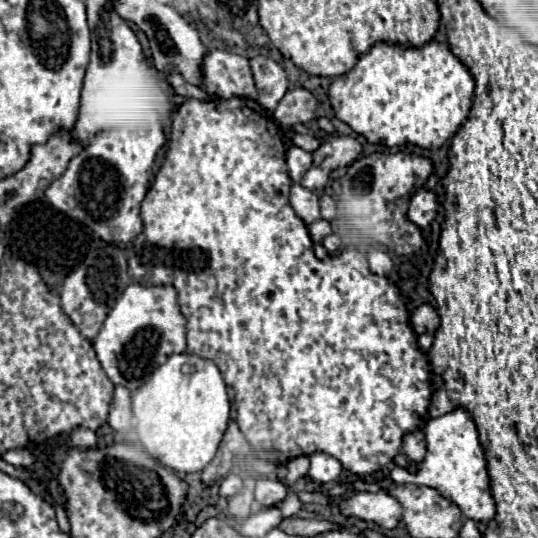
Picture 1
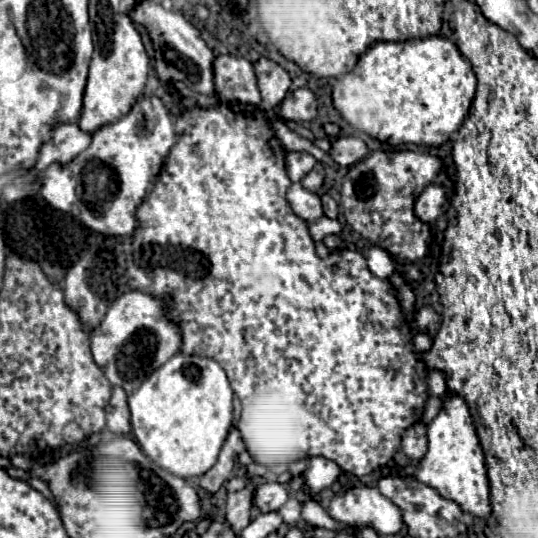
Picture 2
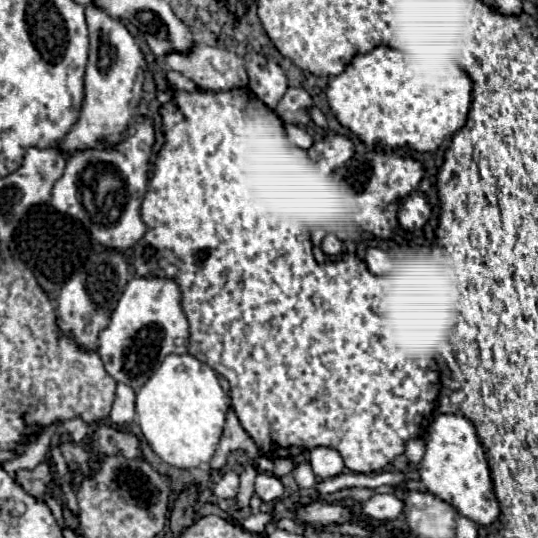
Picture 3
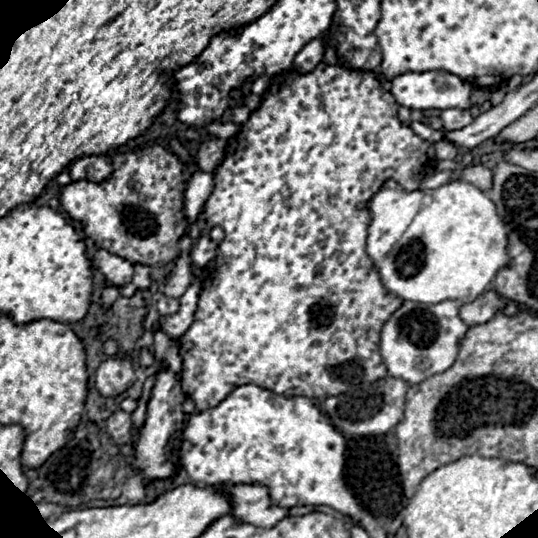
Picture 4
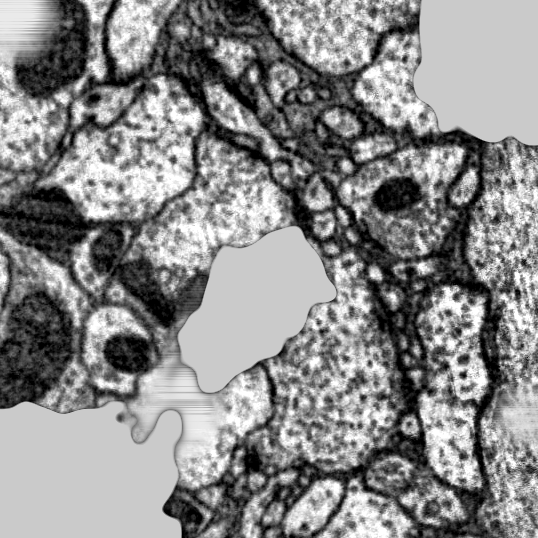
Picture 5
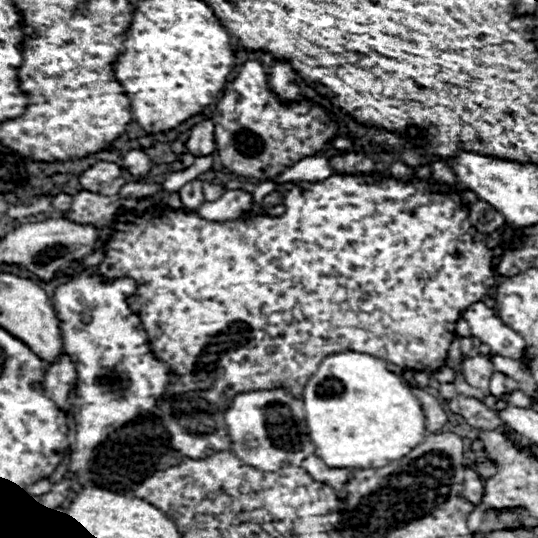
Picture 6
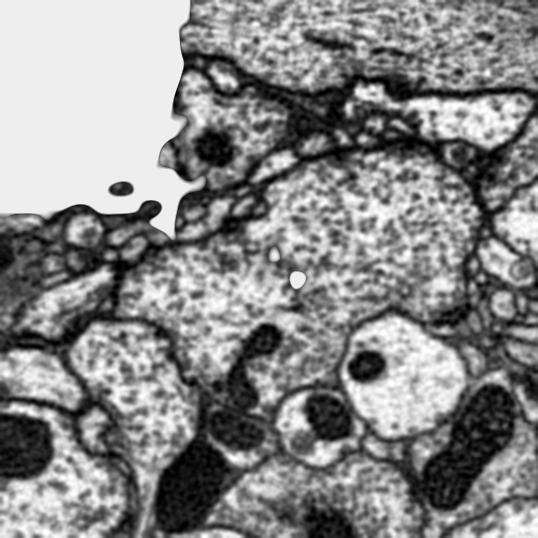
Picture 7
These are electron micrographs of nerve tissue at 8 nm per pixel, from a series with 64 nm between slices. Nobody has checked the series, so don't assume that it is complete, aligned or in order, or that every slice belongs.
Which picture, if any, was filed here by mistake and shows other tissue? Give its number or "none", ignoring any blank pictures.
none

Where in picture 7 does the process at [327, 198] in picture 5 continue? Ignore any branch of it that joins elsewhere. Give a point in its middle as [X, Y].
[191, 214]

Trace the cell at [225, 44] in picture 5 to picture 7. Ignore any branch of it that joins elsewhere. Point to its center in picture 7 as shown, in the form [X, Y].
[54, 263]

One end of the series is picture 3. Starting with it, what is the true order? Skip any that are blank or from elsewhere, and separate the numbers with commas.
3, 1, 2, 6, 7, 4, 5

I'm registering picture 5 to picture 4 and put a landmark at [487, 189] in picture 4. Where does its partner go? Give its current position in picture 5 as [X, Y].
[198, 490]

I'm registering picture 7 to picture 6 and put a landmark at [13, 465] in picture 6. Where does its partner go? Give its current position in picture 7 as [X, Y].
[84, 533]

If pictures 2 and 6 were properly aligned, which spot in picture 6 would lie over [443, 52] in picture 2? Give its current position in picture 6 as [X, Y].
[155, 15]

